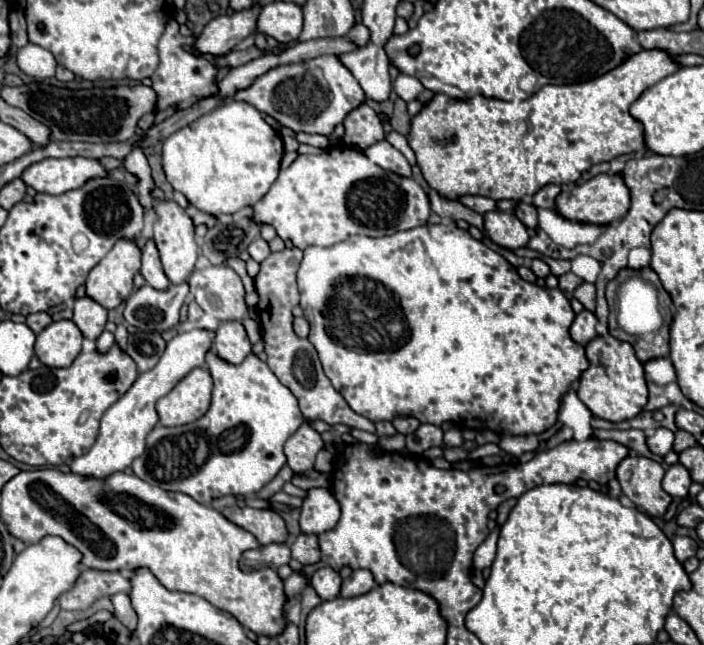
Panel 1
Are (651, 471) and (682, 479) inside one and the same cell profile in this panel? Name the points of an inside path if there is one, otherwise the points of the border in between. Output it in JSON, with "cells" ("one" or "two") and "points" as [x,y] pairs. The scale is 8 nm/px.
{"cells":"two","points":[[666,466],[666,472],[662,481],[662,485],[663,488],[674,499]]}

